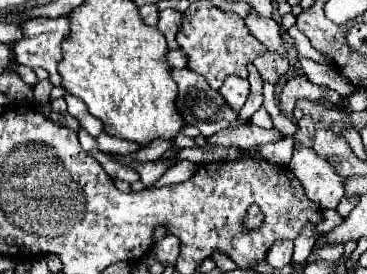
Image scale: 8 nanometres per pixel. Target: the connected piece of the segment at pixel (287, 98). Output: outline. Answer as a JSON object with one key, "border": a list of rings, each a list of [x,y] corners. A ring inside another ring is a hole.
{"border":[[[300,76],[300,78],[290,78],[284,86],[282,86],[282,92],[280,92],[280,110],[290,116],[292,110],[296,108],[296,100],[298,98],[306,98],[306,100],[318,100],[318,98],[330,98],[332,102],[338,102],[340,100],[340,94],[326,88],[326,86],[318,86],[318,84],[312,84],[306,76]]]}

